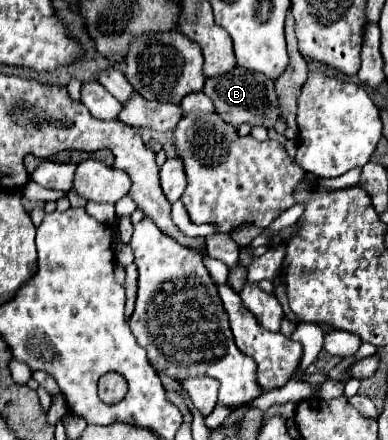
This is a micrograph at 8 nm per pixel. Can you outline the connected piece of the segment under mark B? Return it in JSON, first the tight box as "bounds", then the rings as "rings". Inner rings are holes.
{"bounds":[204,68,280,130],"rings":[[[234,68],[228,74],[208,78],[204,86],[204,94],[214,102],[216,114],[230,126],[238,128],[242,124],[254,126],[264,126],[266,130],[272,128],[272,122],[280,118],[280,104],[278,104],[278,94],[274,90],[274,80],[268,78],[266,74],[258,74],[252,70],[244,68]]]}

